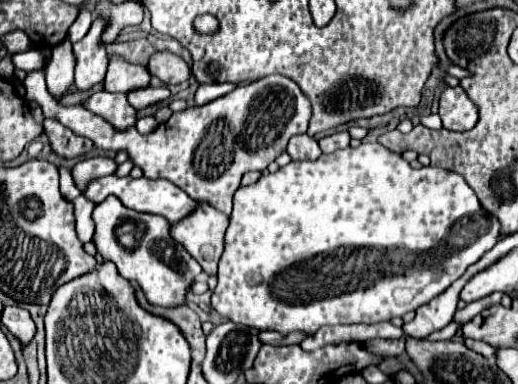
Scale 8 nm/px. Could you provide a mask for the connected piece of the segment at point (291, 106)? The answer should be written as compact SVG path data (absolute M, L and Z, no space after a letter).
M44 71L28 73L28 77L24 79L24 89L26 89L26 99L36 101L42 107L44 119L60 121L64 127L72 129L76 135L88 137L94 143L94 147L98 147L98 149L110 149L110 151L126 149L130 153L130 159L138 167L142 167L144 177L168 179L174 185L178 185L180 189L184 189L194 201L208 201L210 205L214 205L216 209L220 209L226 215L230 215L230 211L232 211L232 195L240 187L242 175L246 171L264 171L268 167L268 163L272 163L286 149L290 137L306 133L310 113L312 113L308 97L300 91L300 87L292 79L282 77L282 75L268 75L258 81L252 81L250 85L240 85L232 93L218 97L202 107L188 107L180 113L174 113L166 123L158 125L156 131L152 131L148 135L140 135L136 131L136 127L128 127L124 131L118 131L104 117L100 117L84 107L60 105L46 89Z

